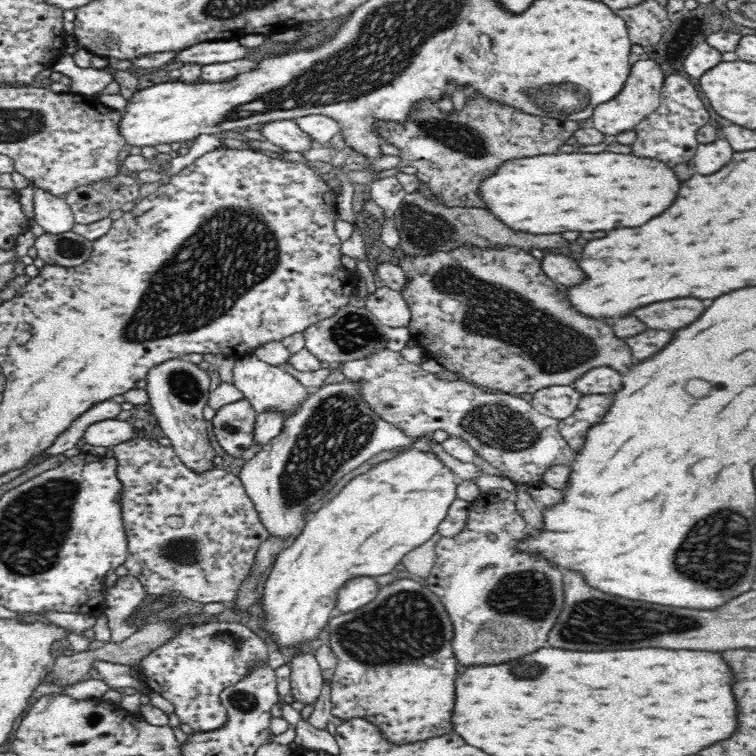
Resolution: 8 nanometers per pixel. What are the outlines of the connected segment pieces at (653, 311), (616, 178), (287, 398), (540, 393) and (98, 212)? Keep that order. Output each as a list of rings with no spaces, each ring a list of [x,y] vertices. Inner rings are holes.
[[[682,298],[682,300],[668,300],[660,304],[652,304],[648,308],[640,308],[632,312],[642,322],[646,322],[648,328],[656,330],[678,330],[688,324],[692,324],[702,312],[706,310],[702,300],[694,298]]]
[[[600,152],[600,154],[542,154],[526,160],[510,160],[502,164],[498,172],[484,180],[480,194],[488,204],[488,210],[496,214],[504,224],[532,234],[560,234],[564,230],[576,232],[596,232],[596,230],[614,230],[614,228],[634,228],[642,226],[654,216],[670,208],[678,196],[680,182],[672,168],[660,160],[638,158],[631,152]]]
[[[254,352],[235,359],[233,384],[244,393],[245,399],[252,404],[258,413],[264,412],[264,410],[285,410],[285,412],[292,414],[300,406],[301,401],[306,400],[306,396],[312,390],[299,383],[282,366],[271,366],[258,359]]]
[[[558,385],[541,388],[529,396],[529,399],[538,412],[561,421],[576,410],[582,395],[571,385]]]
[[[120,173],[111,179],[78,187],[62,197],[70,205],[77,223],[92,224],[120,210],[122,204],[140,198],[141,185],[137,178]]]

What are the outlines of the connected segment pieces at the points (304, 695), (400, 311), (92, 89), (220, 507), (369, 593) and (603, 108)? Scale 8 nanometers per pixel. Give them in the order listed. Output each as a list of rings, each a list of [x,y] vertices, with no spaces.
[[[301,651],[290,659],[289,665],[292,668],[291,695],[293,700],[298,700],[304,705],[316,704],[324,678],[315,655],[310,651]]]
[[[378,283],[373,294],[364,297],[366,310],[370,311],[384,326],[398,328],[408,326],[411,314],[401,291]]]
[[[65,52],[52,66],[52,71],[62,72],[64,77],[70,79],[70,92],[98,96],[106,88],[109,77],[104,70],[78,68],[72,59],[72,55]]]
[[[135,436],[134,438],[130,438],[130,440],[113,446],[112,449],[114,457],[118,461],[118,479],[124,485],[124,495],[121,498],[121,503],[123,508],[122,519],[127,534],[128,554],[124,562],[127,572],[132,576],[136,576],[142,582],[144,591],[150,595],[162,596],[178,593],[182,597],[190,598],[204,604],[234,600],[241,588],[242,580],[248,576],[248,572],[252,568],[252,562],[254,562],[258,546],[270,536],[266,526],[260,521],[260,515],[258,515],[252,499],[247,495],[240,478],[234,474],[230,474],[230,472],[227,472],[221,466],[202,473],[196,473],[196,471],[192,471],[192,469],[184,465],[184,462],[180,461],[180,457],[176,455],[176,450],[172,446],[162,446],[154,439],[143,440]]]
[[[358,577],[348,580],[337,593],[337,613],[349,613],[366,606],[377,597],[379,585],[373,577]]]
[[[653,59],[632,60],[632,68],[626,79],[624,88],[615,99],[598,106],[593,111],[592,126],[604,136],[616,136],[622,132],[634,131],[635,126],[646,116],[655,112],[660,105],[664,72]]]

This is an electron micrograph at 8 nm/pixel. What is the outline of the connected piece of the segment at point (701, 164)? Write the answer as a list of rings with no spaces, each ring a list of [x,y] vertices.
[[[726,140],[699,144],[696,156],[692,158],[692,168],[696,174],[702,174],[702,176],[714,174],[730,162],[732,154],[734,150]]]

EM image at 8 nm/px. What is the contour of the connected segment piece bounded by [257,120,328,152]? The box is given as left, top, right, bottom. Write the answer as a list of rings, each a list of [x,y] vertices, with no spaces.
[[[281,120],[271,123],[263,123],[257,127],[266,137],[266,141],[279,146],[288,152],[306,152],[310,148],[324,147],[328,144],[319,144],[313,138],[306,134],[295,120]]]

